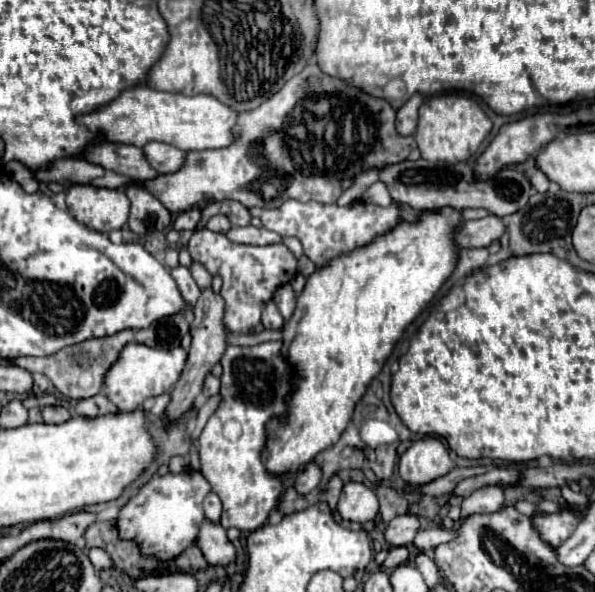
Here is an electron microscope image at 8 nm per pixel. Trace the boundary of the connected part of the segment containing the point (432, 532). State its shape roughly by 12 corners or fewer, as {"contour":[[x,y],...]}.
{"contour":[[441,527],[416,534],[413,544],[425,552],[455,539],[458,531]]}

